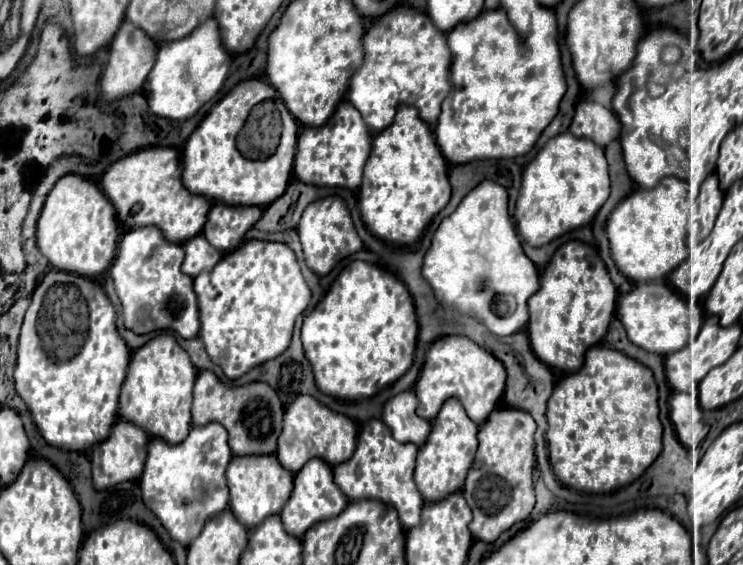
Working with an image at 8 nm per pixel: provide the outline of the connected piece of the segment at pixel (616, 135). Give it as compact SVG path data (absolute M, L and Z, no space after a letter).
M585 100L577 104L569 130L573 136L589 138L601 148L621 138L621 122L617 120L617 116L611 110L603 108L601 104L593 104Z

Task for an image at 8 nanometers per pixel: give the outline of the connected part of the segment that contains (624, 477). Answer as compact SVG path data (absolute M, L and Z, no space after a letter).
M595 346L585 354L585 364L579 372L573 372L569 376L565 376L565 380L561 380L555 390L553 396L549 398L547 404L547 422L549 422L549 430L547 430L547 448L549 448L549 462L553 468L555 478L565 486L565 488L573 488L579 492L589 492L589 494L605 494L605 492L613 492L617 488L623 488L631 482L635 482L653 462L655 458L661 454L663 450L663 426L659 420L659 406L657 406L657 384L653 378L653 372L649 372L649 368L645 368L643 364L637 364L635 360L629 360L627 356L621 356L621 352L613 352L613 348L603 348L603 346Z

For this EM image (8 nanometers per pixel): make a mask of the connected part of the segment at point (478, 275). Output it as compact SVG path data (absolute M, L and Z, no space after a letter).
M479 184L457 210L441 222L425 256L423 276L441 304L453 304L473 316L495 336L509 336L529 320L527 300L539 290L539 272L523 254L507 214L507 190L499 184Z

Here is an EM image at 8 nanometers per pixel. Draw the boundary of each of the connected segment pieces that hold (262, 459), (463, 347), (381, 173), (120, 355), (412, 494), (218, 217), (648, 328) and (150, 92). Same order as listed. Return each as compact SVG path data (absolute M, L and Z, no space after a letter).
M235 456L227 468L227 484L231 490L231 512L243 526L255 528L267 516L281 512L293 492L293 474L285 470L275 456Z
M443 336L431 344L425 366L415 384L415 394L419 398L417 416L431 422L439 414L445 400L457 398L463 404L467 416L477 426L481 426L483 422L487 422L487 416L497 406L497 400L501 398L503 390L505 390L505 368L493 354L477 346L467 336Z
M401 106L395 122L373 138L373 152L365 164L359 192L359 210L365 228L375 238L411 246L451 198L448 165L435 144L435 136L415 108Z
M51 270L35 288L19 336L15 384L47 444L67 452L83 452L109 436L117 420L117 398L131 358L127 344L117 332L115 318L115 308L103 288L89 278Z
M369 420L357 438L357 450L351 460L333 468L335 484L353 502L379 500L387 506L393 506L399 514L403 528L411 530L419 524L419 514L425 504L413 480L417 450L419 448L415 444L401 444L393 440L389 428L381 420Z
M213 204L203 236L221 254L229 254L243 242L247 230L261 218L261 214L261 208L229 208L225 204Z
M661 280L635 284L631 292L621 296L617 304L617 318L625 326L625 332L635 346L659 356L681 350L689 338L685 302L681 300L681 296L677 296L677 292L673 292L673 288L669 288L667 282Z
M209 18L193 36L161 44L157 50L155 66L145 82L145 98L153 114L169 120L189 120L197 110L209 102L221 88L231 66L231 56L221 48L219 28L213 18Z

